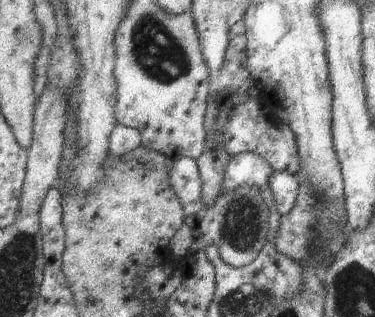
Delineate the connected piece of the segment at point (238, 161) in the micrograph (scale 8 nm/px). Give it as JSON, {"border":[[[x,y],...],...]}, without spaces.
{"border":[[[245,152],[231,157],[222,185],[223,192],[244,185],[259,189],[270,209],[270,229],[272,232],[276,232],[280,228],[282,218],[276,204],[274,191],[270,186],[270,181],[275,174],[276,170],[269,165],[263,156],[253,152]]]}

